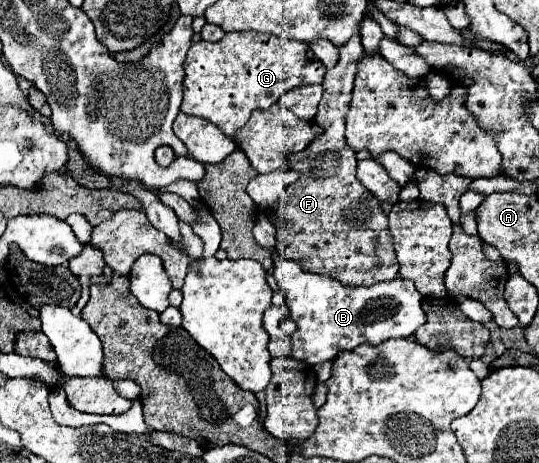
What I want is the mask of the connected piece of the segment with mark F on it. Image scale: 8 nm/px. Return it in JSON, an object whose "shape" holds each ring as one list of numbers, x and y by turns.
{"shape":[[359,35,347,43,347,47,339,49,339,61,333,69,325,73,323,79,323,99,319,103,319,111,313,119,313,125,321,129,321,135,315,135,315,139,299,153,289,157,289,169,299,173,299,179,287,187,283,193,283,199,275,203,275,207,267,209,267,219,275,225,277,229,277,249,281,255,291,257,299,261,299,265,311,273,321,273,327,277,333,277,341,281,343,285,359,287,359,285,375,285,381,281,389,281,397,277,399,265,395,259,393,251,393,239,389,233,387,225,387,215,381,209,379,199,375,199,355,177,357,169,357,159,355,151,347,145,345,141,345,119,351,103,351,91,353,91,353,81,357,75,357,63,359,57,363,57,363,45]]}

